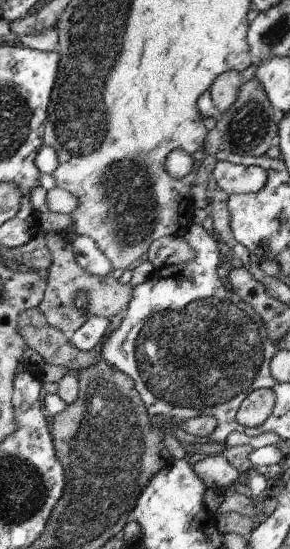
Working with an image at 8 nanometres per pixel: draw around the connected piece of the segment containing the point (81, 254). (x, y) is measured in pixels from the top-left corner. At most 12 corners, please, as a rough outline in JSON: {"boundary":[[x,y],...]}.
{"boundary":[[88,236],[73,241],[76,261],[88,273],[106,277],[108,258]]}

